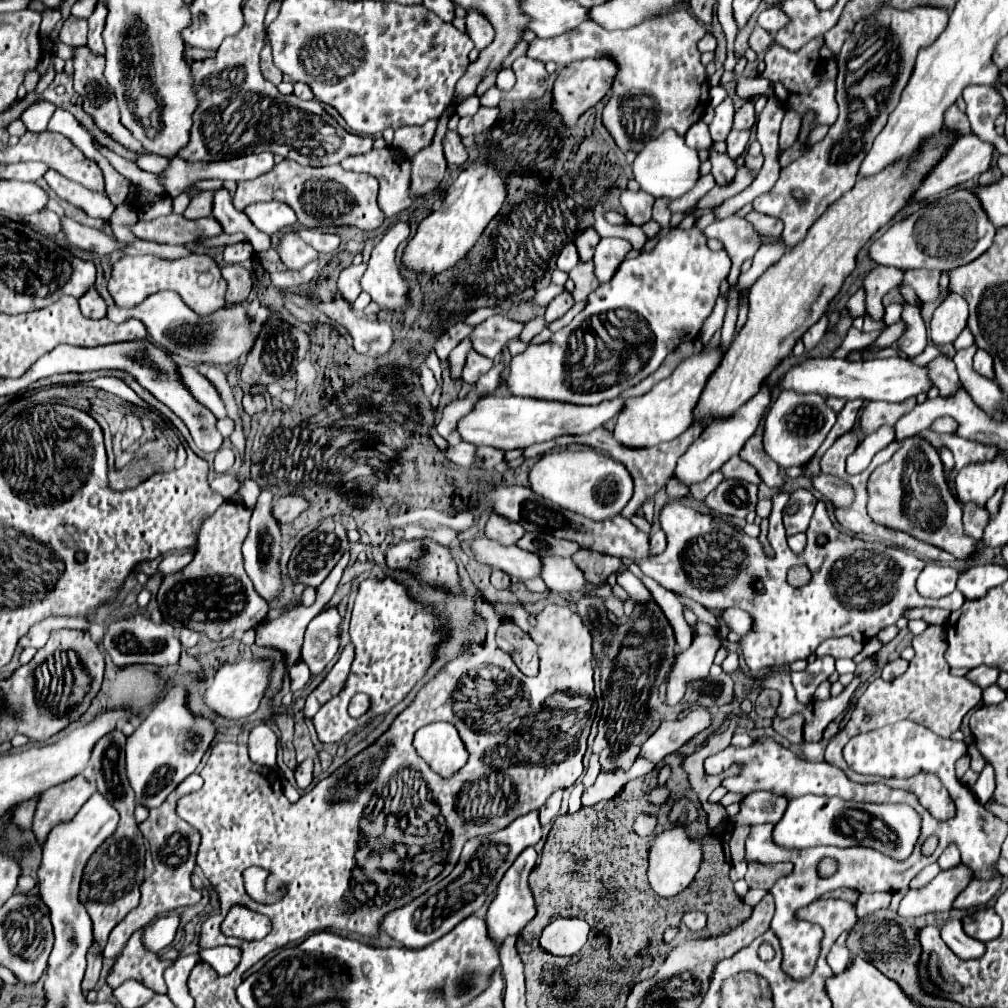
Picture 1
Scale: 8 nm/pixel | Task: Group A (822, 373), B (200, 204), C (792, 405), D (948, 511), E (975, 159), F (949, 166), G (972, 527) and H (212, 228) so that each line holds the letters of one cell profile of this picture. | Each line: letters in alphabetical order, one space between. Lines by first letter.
A
B
C
D
E F
G
H

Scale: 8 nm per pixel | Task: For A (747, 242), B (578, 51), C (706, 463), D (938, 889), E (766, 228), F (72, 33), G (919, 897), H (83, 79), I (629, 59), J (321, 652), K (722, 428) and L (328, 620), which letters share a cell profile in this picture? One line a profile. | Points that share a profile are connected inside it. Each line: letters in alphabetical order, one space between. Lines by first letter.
A
B I
C K
D G
E
F
H
J L

